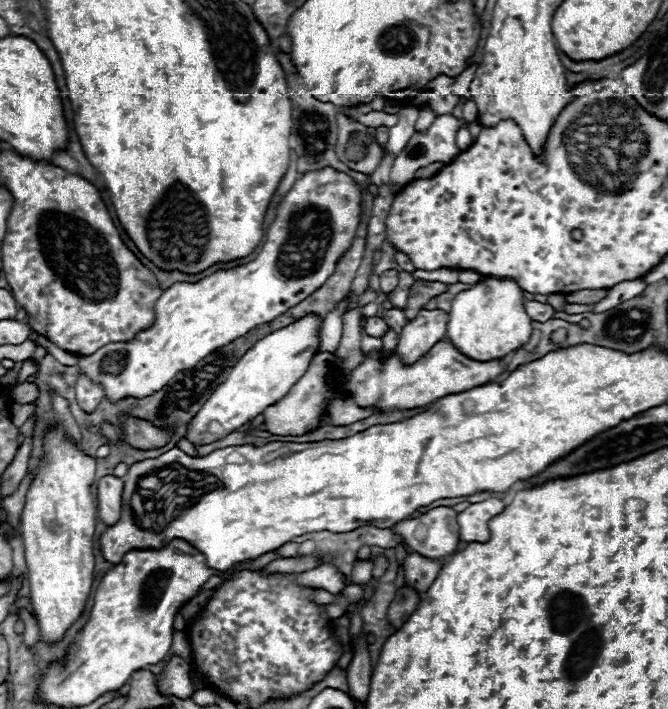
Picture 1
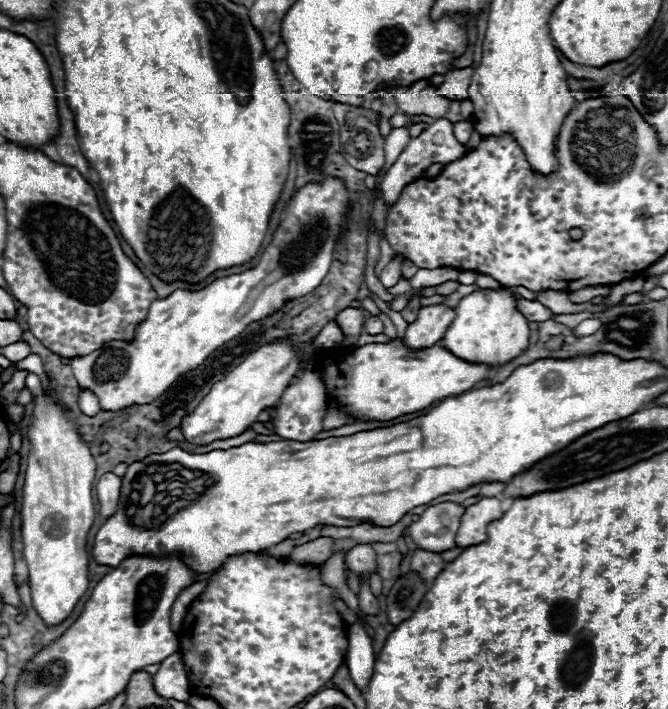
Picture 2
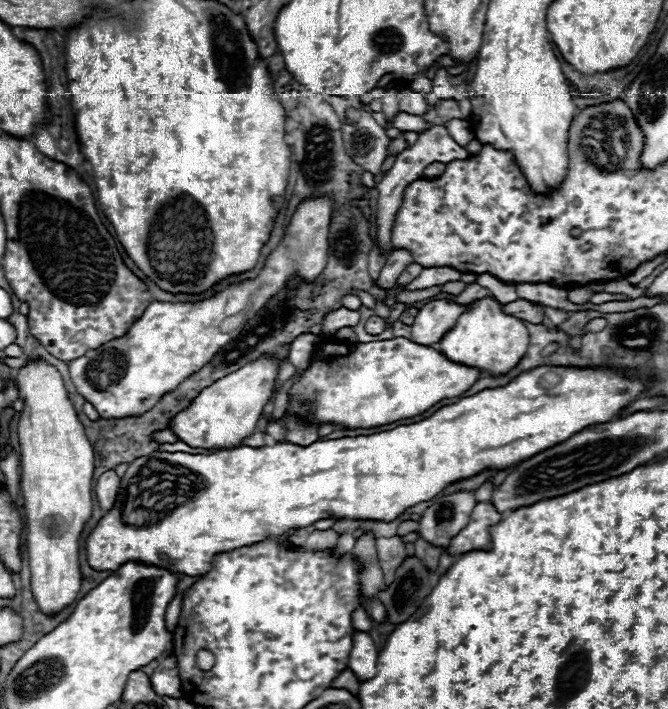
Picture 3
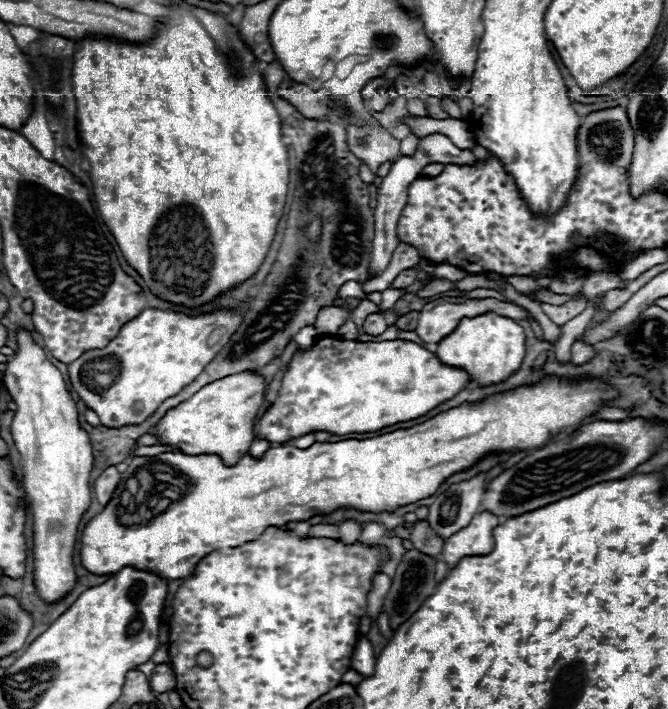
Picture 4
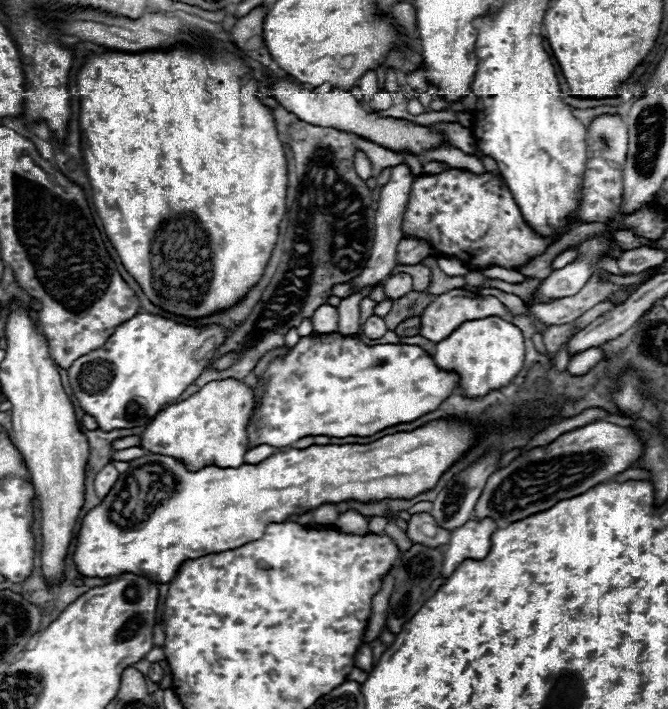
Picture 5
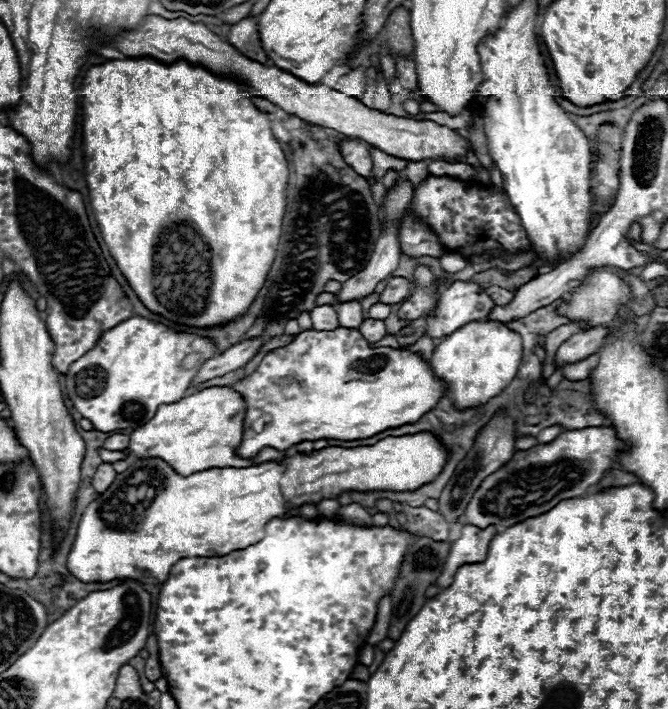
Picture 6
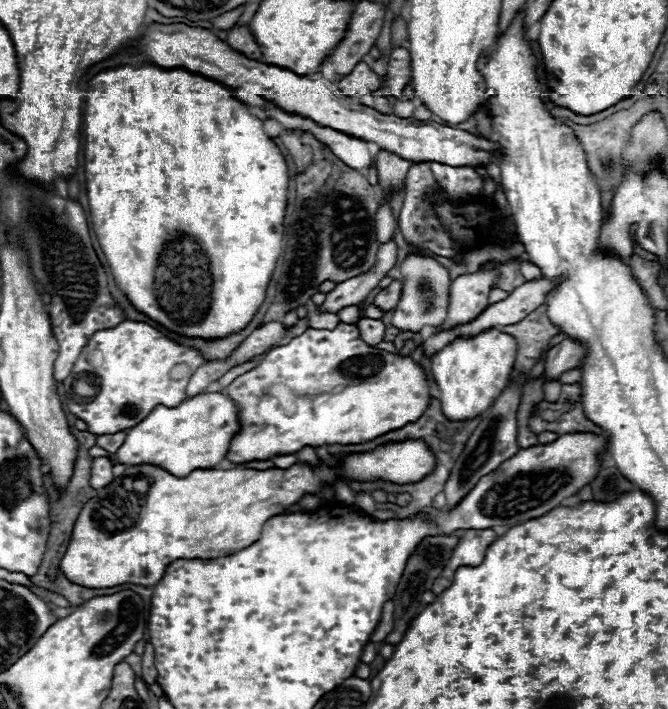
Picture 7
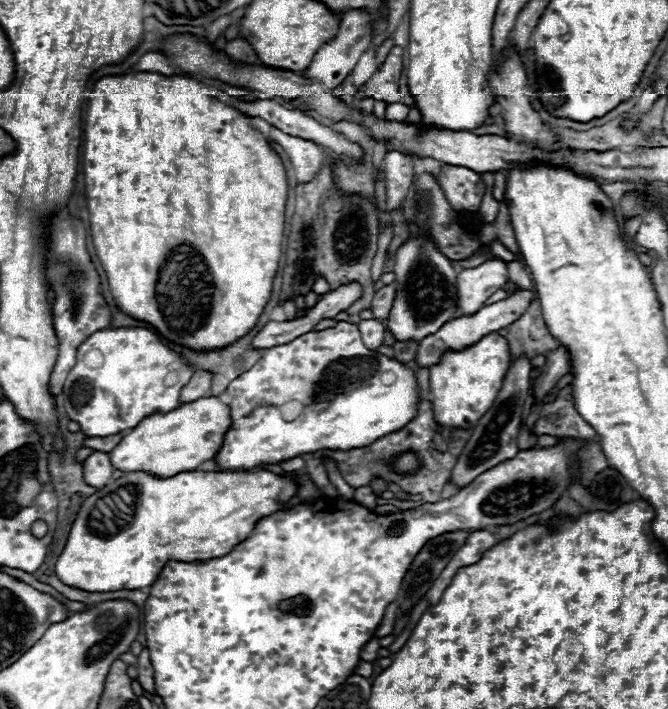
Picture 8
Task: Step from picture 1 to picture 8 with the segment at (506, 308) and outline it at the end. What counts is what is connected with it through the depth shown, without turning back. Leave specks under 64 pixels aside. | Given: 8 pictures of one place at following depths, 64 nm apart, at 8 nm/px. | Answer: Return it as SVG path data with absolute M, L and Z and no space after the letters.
M498 332L484 336L480 342L476 342L466 350L448 352L440 364L430 368L434 420L440 426L464 428L464 430L474 428L476 422L482 418L482 414L486 414L494 404L494 398L502 388L508 366L510 366L510 348L506 338L502 338Z

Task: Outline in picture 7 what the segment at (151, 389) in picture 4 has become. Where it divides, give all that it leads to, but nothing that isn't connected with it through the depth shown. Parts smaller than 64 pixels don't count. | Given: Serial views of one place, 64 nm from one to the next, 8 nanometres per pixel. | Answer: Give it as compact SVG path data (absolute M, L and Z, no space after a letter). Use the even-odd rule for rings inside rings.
M122 322L116 328L98 330L82 348L70 376L64 380L64 396L68 410L86 422L90 434L116 434L134 428L158 404L178 406L186 394L190 374L174 378L174 366L184 364L190 374L204 364L194 350L168 340L162 332L146 322ZM94 354L94 356L92 356ZM92 358L94 360L92 360Z

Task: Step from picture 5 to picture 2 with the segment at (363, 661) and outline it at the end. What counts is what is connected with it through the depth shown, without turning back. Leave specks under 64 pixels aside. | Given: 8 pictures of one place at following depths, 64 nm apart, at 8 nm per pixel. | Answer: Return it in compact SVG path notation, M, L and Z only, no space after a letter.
M358 622L348 626L348 634L350 634L350 650L346 656L346 666L350 668L350 676L352 676L354 684L360 690L364 690L374 674L376 654L372 648L370 636Z

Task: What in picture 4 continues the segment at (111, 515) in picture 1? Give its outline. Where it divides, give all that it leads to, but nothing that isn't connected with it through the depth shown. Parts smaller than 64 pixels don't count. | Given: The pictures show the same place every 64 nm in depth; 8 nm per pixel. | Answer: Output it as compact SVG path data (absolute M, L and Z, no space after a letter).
M114 466L106 468L106 470L96 478L96 482L94 482L94 494L96 494L96 498L98 498L98 502L100 502L102 506L106 506L106 502L112 498L112 492L116 490L118 482L120 482L120 472L118 472Z

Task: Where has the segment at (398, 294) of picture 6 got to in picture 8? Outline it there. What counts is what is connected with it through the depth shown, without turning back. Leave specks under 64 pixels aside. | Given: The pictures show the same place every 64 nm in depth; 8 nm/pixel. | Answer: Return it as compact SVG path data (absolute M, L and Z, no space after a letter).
M388 284L384 288L380 288L376 294L374 294L374 300L370 304L370 310L372 310L372 316L374 320L382 322L384 318L388 318L390 314L390 308L392 308L392 302L394 302L394 284Z

